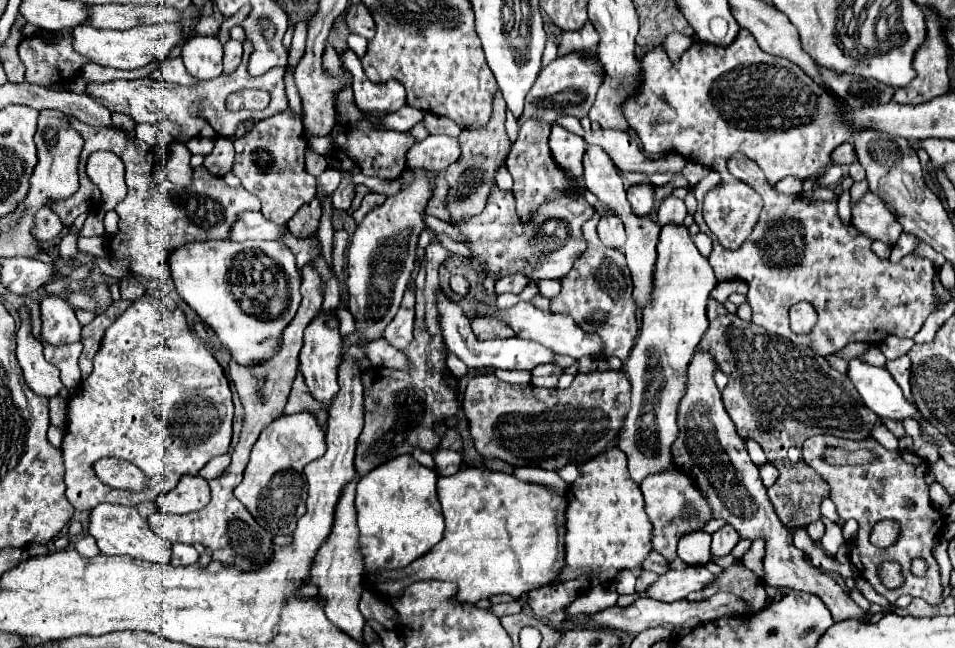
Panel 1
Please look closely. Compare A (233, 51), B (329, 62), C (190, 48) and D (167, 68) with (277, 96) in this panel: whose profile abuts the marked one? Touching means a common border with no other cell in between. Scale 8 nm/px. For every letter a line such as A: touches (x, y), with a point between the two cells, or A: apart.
A: touches (239, 63)
B: apart
C: touches (209, 79)
D: touches (172, 82)

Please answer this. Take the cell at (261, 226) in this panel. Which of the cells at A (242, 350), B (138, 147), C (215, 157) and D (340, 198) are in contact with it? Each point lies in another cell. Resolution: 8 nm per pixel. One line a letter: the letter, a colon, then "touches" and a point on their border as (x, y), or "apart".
A: touches (254, 239)
B: touches (237, 218)
C: apart
D: apart

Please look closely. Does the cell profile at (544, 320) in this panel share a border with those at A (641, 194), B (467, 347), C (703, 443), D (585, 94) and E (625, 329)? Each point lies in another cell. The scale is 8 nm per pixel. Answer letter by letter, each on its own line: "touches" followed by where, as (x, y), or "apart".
A: apart
B: touches (538, 343)
C: apart
D: apart
E: touches (582, 328)

